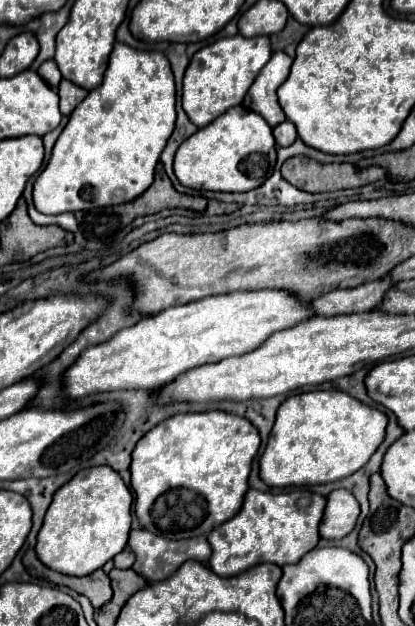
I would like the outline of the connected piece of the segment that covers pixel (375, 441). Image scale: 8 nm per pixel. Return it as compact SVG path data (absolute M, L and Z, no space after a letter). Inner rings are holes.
M310 391L288 397L276 413L266 449L260 457L260 479L268 487L302 487L332 483L356 473L378 449L386 415L342 391Z

